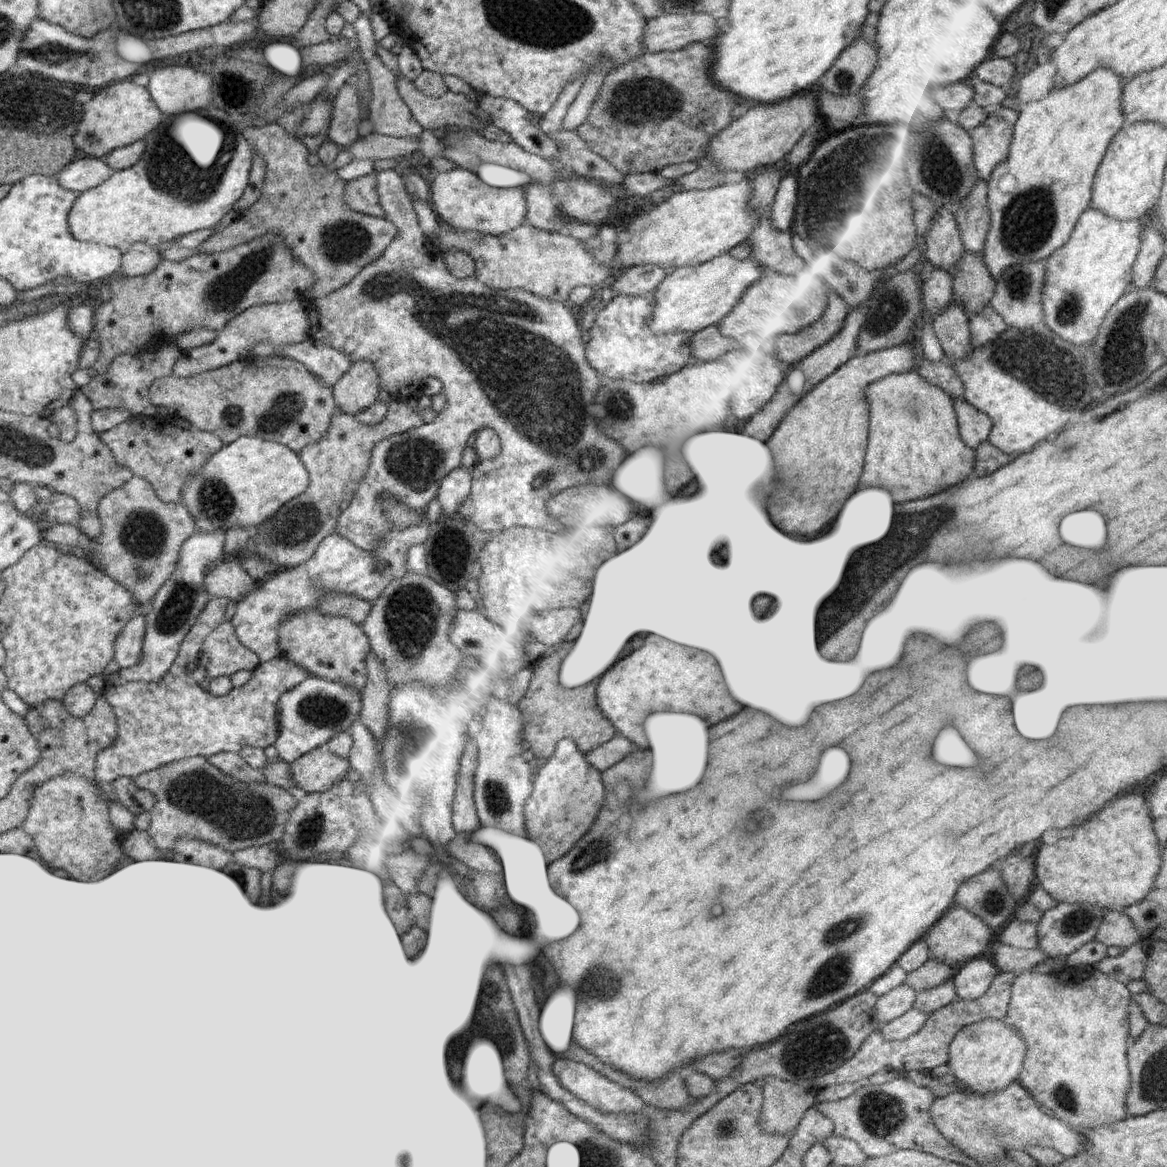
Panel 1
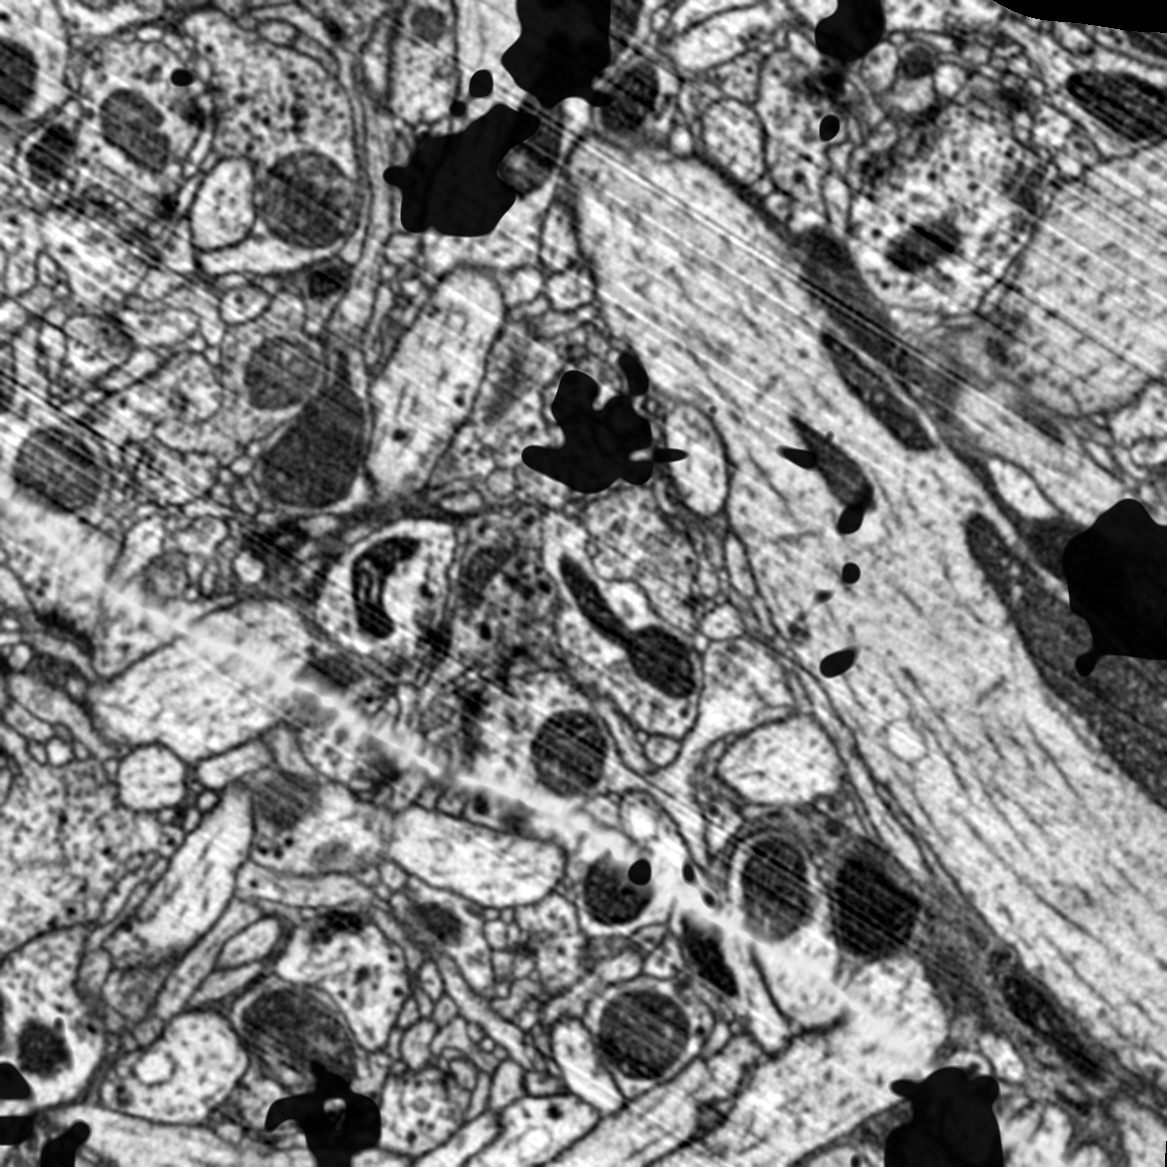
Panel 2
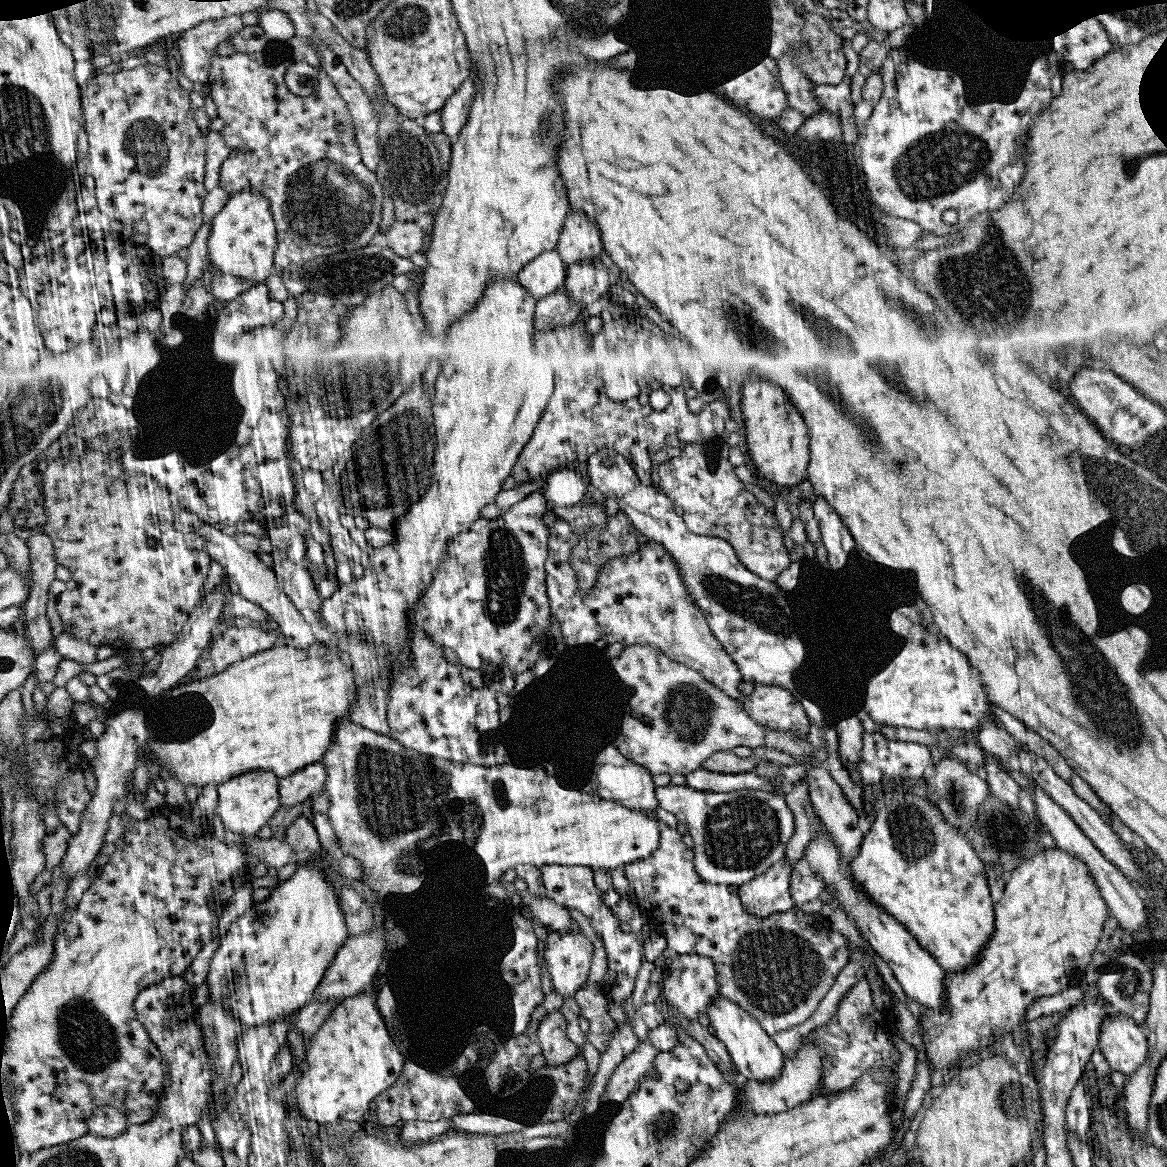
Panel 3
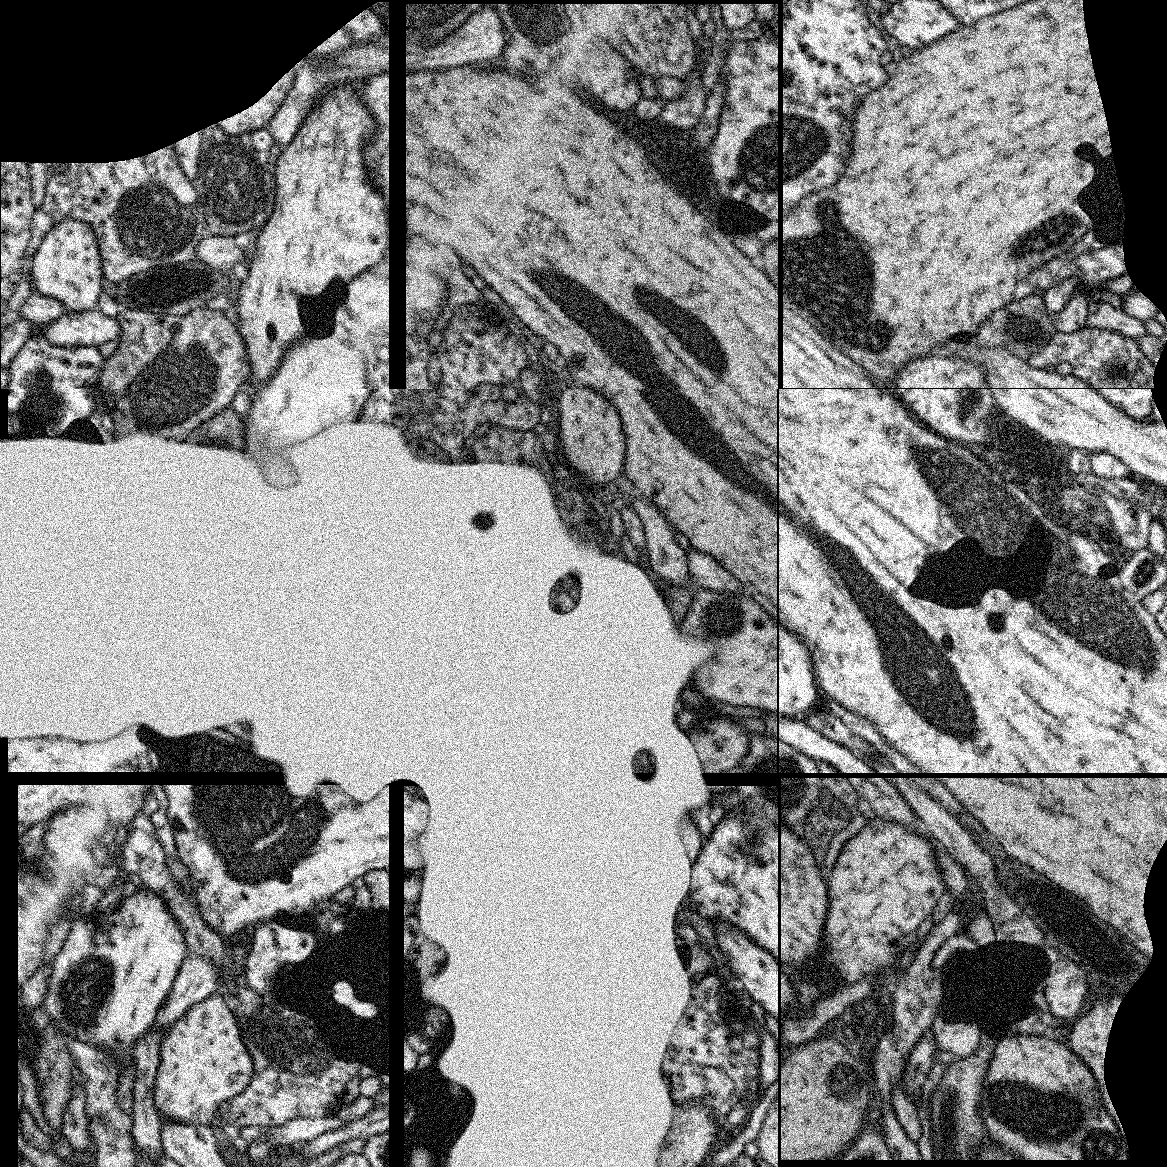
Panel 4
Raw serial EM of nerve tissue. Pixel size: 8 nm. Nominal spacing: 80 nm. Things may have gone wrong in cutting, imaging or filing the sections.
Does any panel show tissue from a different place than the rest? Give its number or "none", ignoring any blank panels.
1

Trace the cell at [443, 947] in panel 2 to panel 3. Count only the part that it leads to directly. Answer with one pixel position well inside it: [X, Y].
[572, 887]

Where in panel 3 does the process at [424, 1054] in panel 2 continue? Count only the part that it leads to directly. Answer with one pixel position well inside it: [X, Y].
[556, 1049]

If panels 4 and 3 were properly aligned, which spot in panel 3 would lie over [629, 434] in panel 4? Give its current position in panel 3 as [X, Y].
[812, 447]

